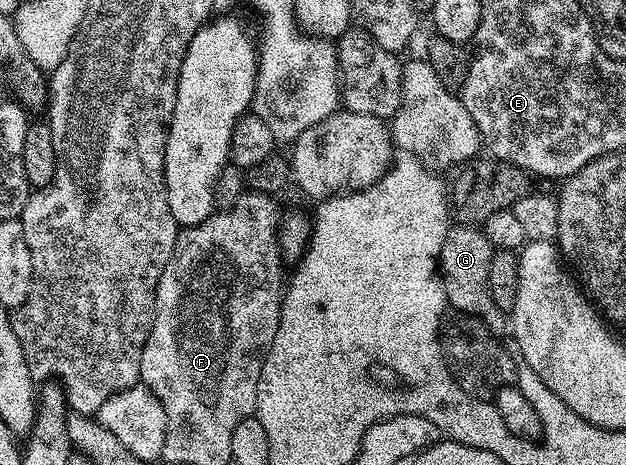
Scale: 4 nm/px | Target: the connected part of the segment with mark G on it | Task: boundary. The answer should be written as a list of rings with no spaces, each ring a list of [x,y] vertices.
[[[473,225],[450,226],[443,241],[439,260],[441,284],[445,286],[445,302],[453,311],[462,311],[471,317],[479,317],[483,325],[498,337],[507,331],[507,312],[495,305],[491,297],[491,285],[487,285],[487,276],[491,269],[491,257],[495,248],[489,244],[484,230]]]

